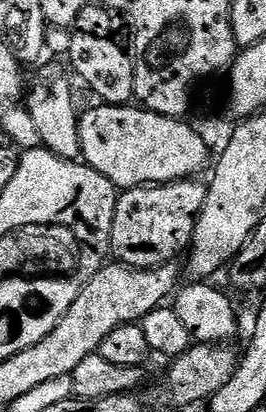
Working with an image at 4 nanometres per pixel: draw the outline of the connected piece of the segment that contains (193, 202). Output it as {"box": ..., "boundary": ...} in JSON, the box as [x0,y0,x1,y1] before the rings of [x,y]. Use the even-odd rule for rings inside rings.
{"box":[111,179,206,268],"boundary":[[[200,179],[176,180],[173,184],[154,184],[148,188],[126,188],[118,195],[111,230],[111,252],[120,263],[132,268],[161,268],[172,264],[193,243],[197,216],[203,210],[206,185]]]}

